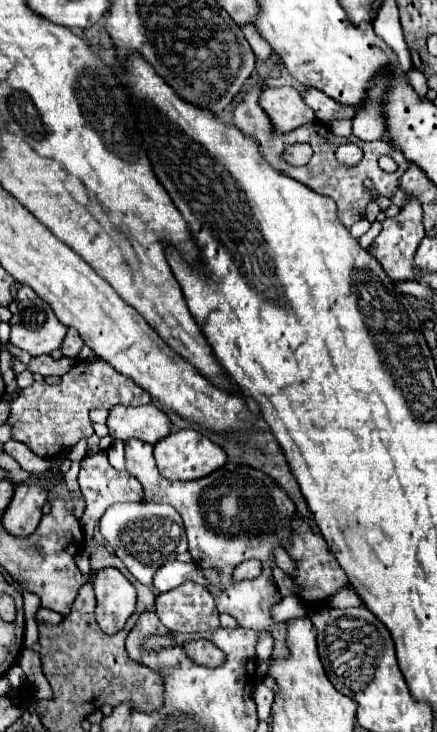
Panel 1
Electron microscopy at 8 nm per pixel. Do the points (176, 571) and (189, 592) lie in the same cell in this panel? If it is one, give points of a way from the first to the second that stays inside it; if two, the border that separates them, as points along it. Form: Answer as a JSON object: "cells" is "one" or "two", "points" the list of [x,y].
{"cells":"two","points":[[160,593],[169,592],[169,590],[174,590],[175,588],[177,588],[177,586],[184,584],[186,581],[196,582],[201,586],[209,587]]}

